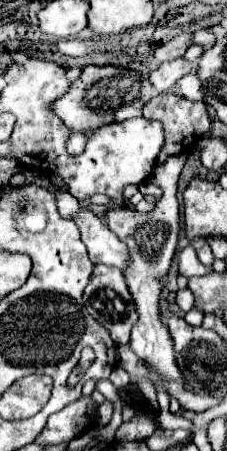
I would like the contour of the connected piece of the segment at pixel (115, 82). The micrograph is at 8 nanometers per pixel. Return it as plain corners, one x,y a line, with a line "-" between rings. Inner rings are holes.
113,65
85,67
81,77
77,81
73,81
67,95
57,99
57,103
55,103
55,113
63,119
63,123
67,123
67,127
71,127
75,131
67,143
67,153
79,155
83,151
81,129
91,129
91,127
103,125
103,123
141,117
143,105
151,99
149,91
151,91
149,79
143,79
137,71
131,71
131,69
121,71
121,67
113,67

